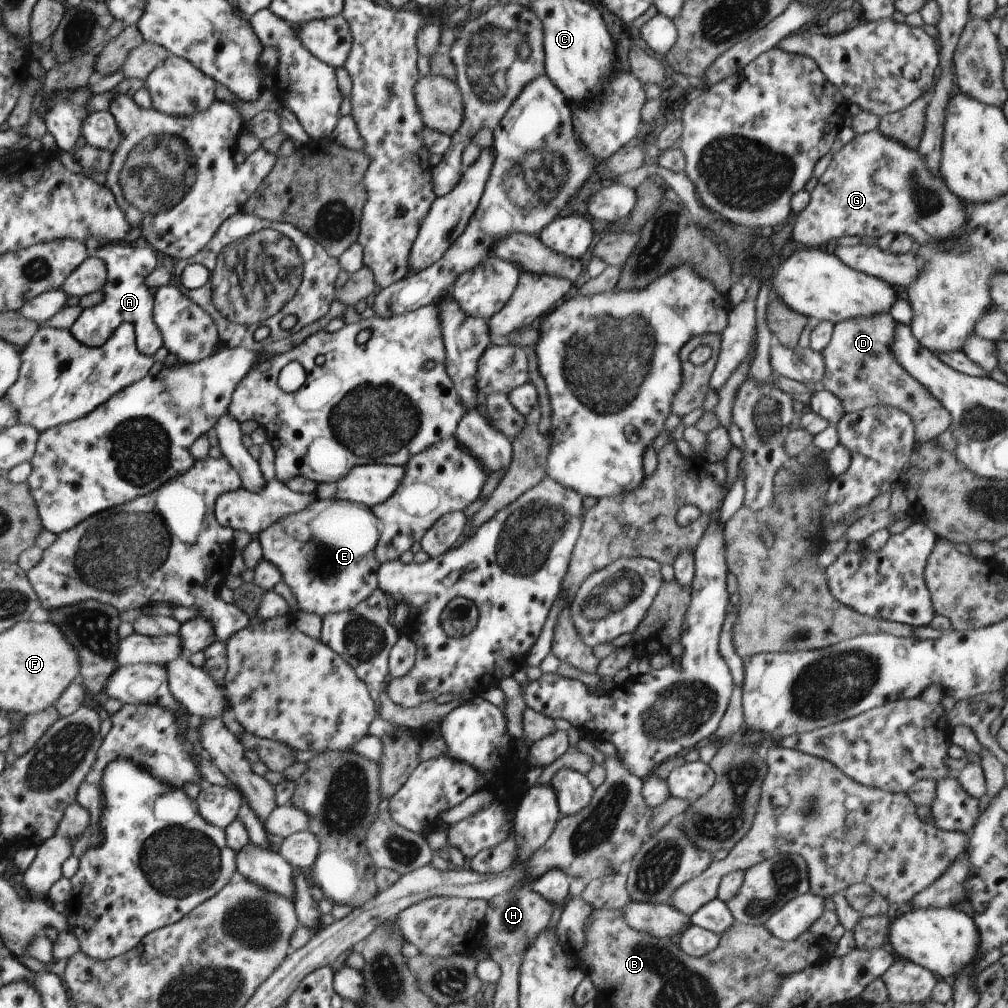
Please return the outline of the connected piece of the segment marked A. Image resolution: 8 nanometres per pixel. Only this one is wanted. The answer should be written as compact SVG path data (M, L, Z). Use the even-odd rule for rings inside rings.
M127 242L101 244L96 256L105 262L107 268L108 278L102 290L106 296L103 302L93 307L85 308L78 320L69 328L69 331L78 342L85 343L89 347L99 347L109 340L113 332L122 323L132 323L136 328L137 349L141 353L154 355L163 345L163 338L153 319L153 295L150 294L150 289L146 287L144 280L155 268L160 266L161 256L156 252L154 253L152 247L141 248L140 245Z

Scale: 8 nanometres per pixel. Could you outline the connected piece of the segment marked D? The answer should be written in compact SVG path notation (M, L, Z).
M890 313L876 315L870 318L856 317L842 321L833 326L830 342L821 352L825 362L825 373L821 378L826 391L837 396L846 413L855 413L866 407L894 407L902 412L907 412L912 419L916 443L928 443L939 434L946 432L952 426L951 414L942 406L942 403L930 394L909 372L899 364L894 356L891 346L893 343L897 323Z

